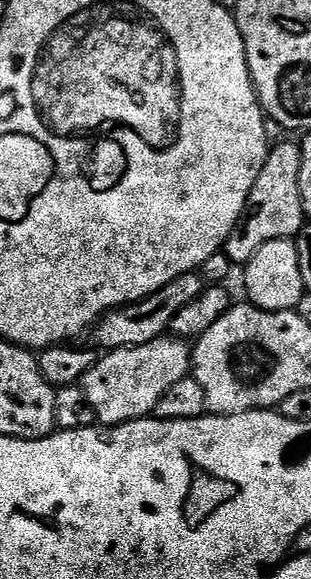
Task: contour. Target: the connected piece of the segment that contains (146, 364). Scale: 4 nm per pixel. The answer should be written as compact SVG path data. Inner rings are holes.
M168 334L142 346L114 348L103 355L84 376L82 387L86 402L94 410L97 421L104 426L151 417L158 406L158 398L162 398L174 382L182 382L182 378L190 372L189 345Z

